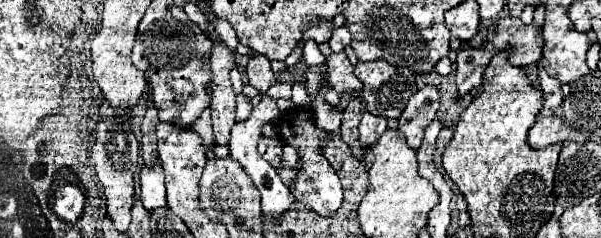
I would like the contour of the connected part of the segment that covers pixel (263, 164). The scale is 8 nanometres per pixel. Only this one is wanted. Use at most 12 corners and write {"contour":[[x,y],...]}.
{"contour":[[263,95],[249,119],[231,129],[229,157],[259,189],[263,215],[275,221],[295,197],[257,153],[263,125],[279,117]]}

